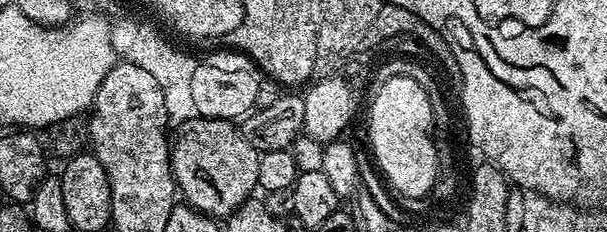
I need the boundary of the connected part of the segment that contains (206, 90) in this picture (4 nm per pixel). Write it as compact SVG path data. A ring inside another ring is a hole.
M219 48L217 51L210 51L206 58L198 61L196 71L193 72L192 96L196 103L196 111L199 117L208 119L224 119L225 121L237 122L245 118L257 106L257 92L264 80L264 74L258 68L257 63L247 53L240 53L235 48Z

